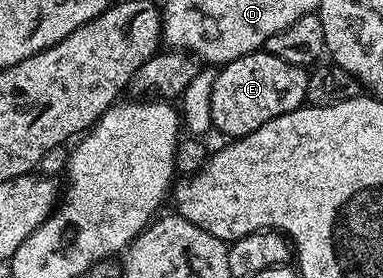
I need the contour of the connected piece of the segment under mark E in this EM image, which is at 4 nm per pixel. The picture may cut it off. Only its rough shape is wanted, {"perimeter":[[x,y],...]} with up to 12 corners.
{"perimeter":[[262,49],[216,70],[212,123],[242,139],[307,103],[308,72]]}

